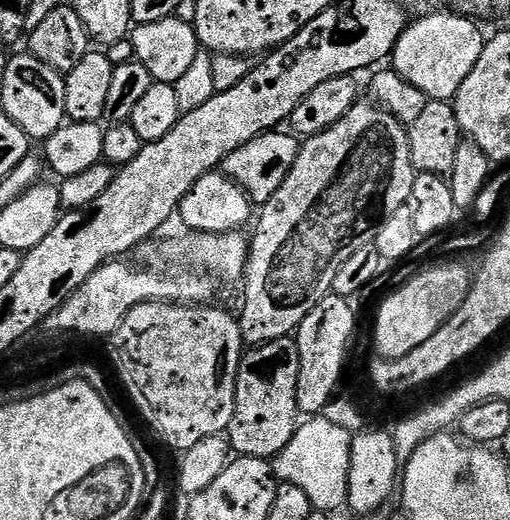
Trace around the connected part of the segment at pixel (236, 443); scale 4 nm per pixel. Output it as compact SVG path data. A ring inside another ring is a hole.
M293 338L268 341L247 350L238 362L236 401L228 428L230 450L247 459L273 460L292 441L300 423L296 389L300 377L300 353Z

